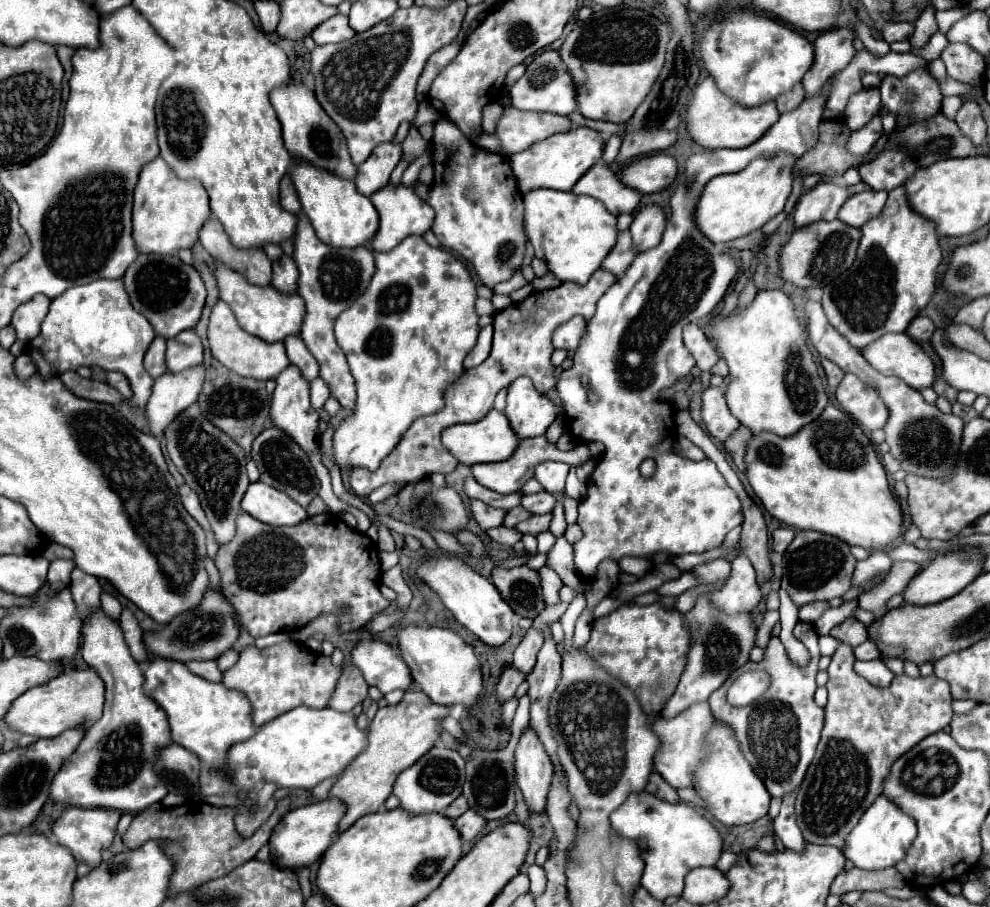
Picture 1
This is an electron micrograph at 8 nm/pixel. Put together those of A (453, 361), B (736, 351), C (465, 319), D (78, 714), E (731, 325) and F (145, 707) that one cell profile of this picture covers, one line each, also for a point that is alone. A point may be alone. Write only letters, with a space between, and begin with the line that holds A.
A C
B E
D
F

